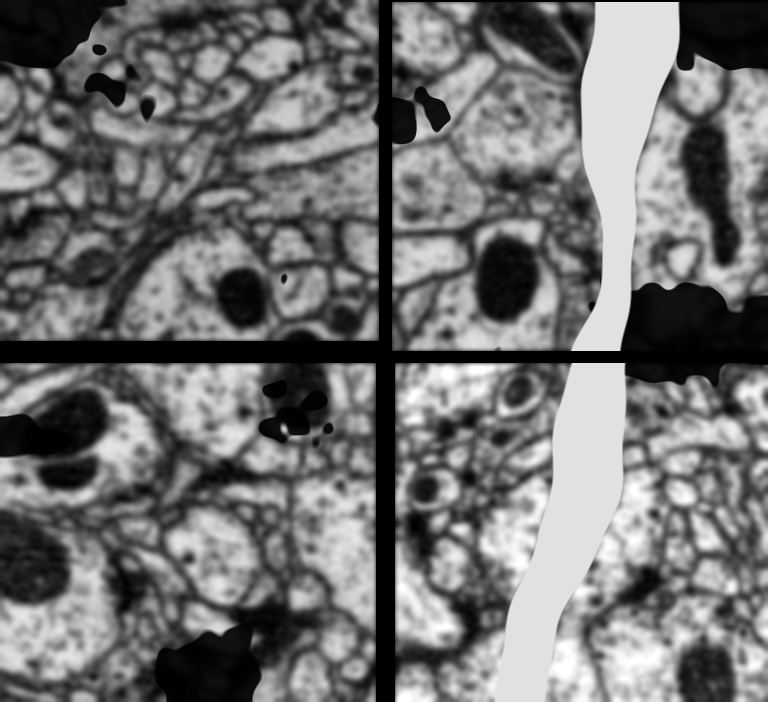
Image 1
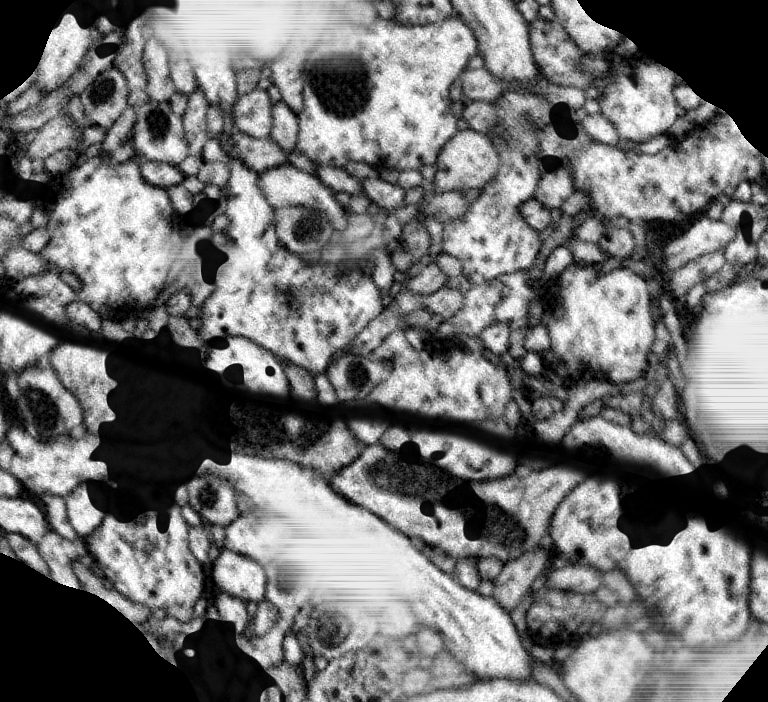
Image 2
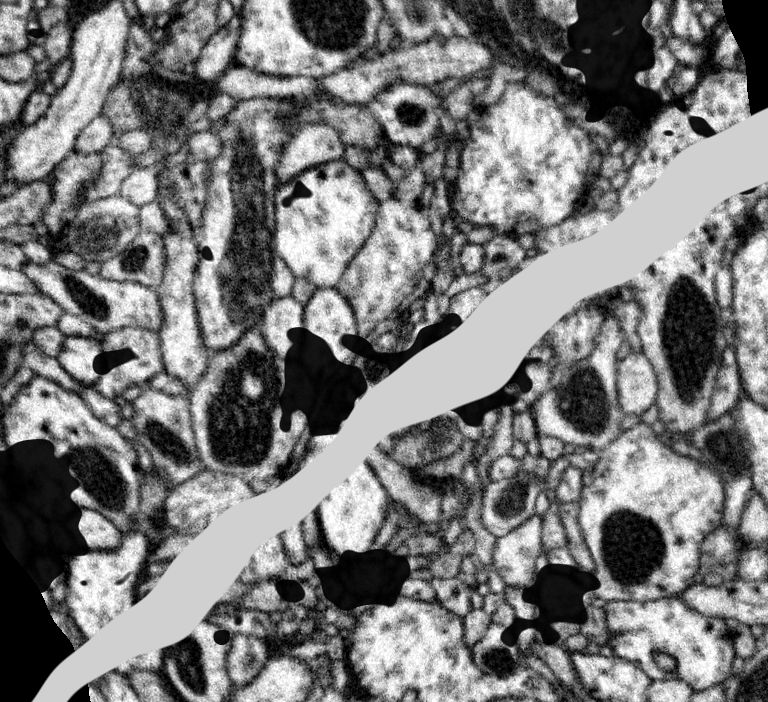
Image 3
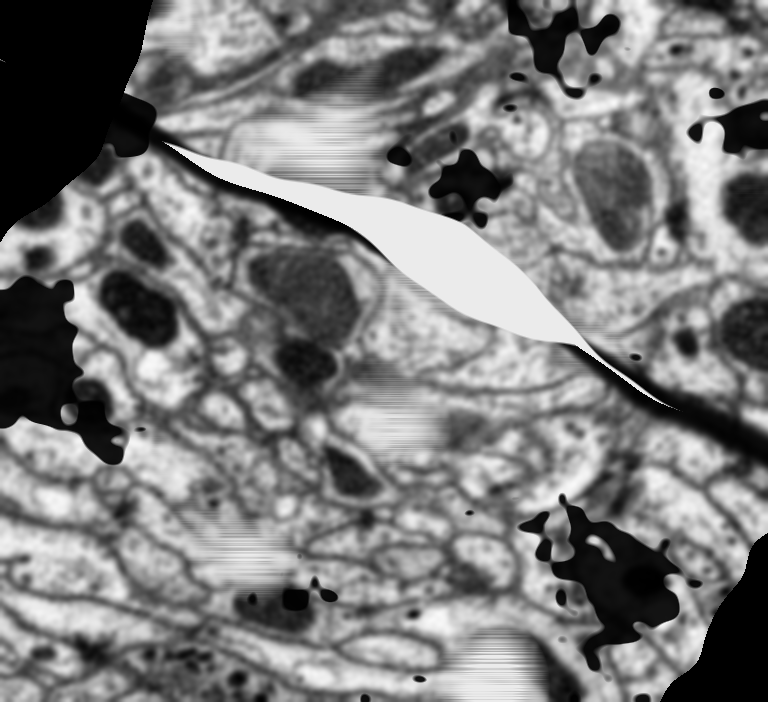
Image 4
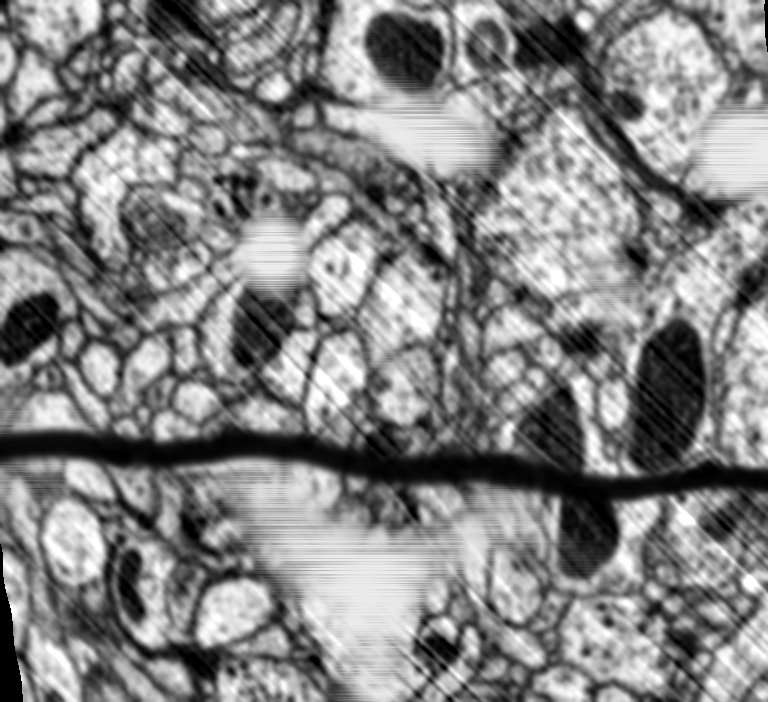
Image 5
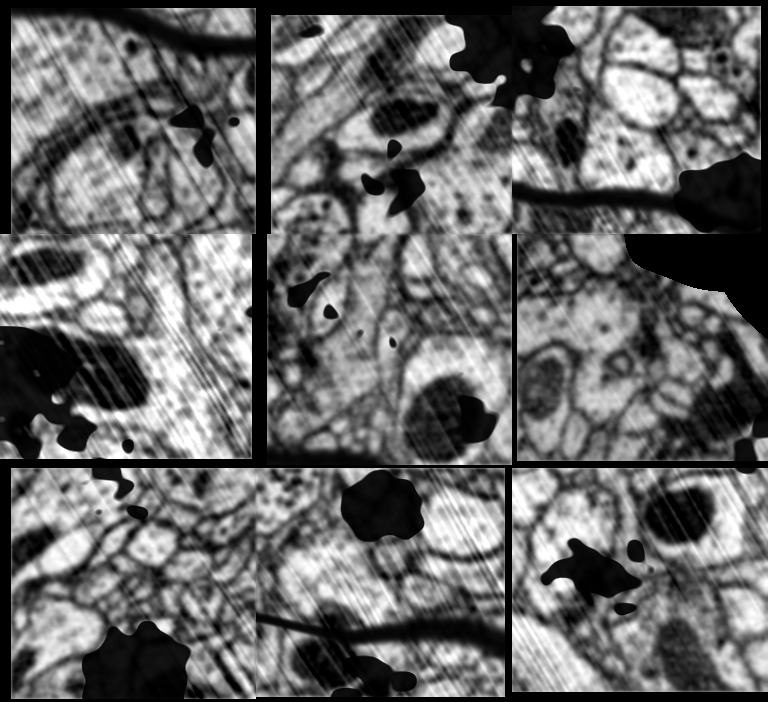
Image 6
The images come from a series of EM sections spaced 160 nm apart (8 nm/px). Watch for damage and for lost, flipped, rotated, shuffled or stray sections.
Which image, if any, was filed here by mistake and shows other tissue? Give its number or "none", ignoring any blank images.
4

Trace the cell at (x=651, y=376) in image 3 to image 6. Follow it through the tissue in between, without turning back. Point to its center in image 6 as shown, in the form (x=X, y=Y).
(x=101, y=317)

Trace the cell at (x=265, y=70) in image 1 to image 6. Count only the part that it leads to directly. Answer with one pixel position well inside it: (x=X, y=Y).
(x=152, y=544)

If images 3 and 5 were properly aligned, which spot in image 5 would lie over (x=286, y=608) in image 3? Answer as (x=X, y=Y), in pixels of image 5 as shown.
(x=228, y=529)

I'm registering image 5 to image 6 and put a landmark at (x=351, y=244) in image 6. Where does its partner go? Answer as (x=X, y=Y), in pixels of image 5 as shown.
(x=252, y=159)

